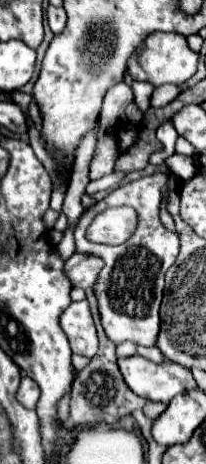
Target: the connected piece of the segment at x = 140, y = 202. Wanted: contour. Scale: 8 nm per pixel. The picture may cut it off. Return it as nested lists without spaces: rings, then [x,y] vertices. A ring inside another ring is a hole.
[[[154,173],[154,175],[146,175],[138,181],[124,183],[120,187],[112,189],[94,207],[86,209],[74,229],[76,253],[94,255],[104,261],[98,281],[94,283],[94,295],[98,299],[98,311],[100,311],[100,321],[102,321],[104,333],[116,345],[122,341],[132,341],[136,345],[152,347],[158,337],[158,327],[160,327],[158,309],[160,309],[162,291],[164,291],[164,273],[174,265],[178,251],[180,251],[178,233],[168,231],[158,217],[166,183],[168,183],[168,175],[164,175],[164,173]],[[120,205],[134,207],[138,211],[138,217],[142,219],[142,227],[138,227],[138,231],[132,235],[132,239],[128,239],[122,245],[96,245],[96,243],[90,243],[88,239],[84,239],[86,227],[92,223],[92,219],[100,211],[104,211],[108,207],[120,207]]]

